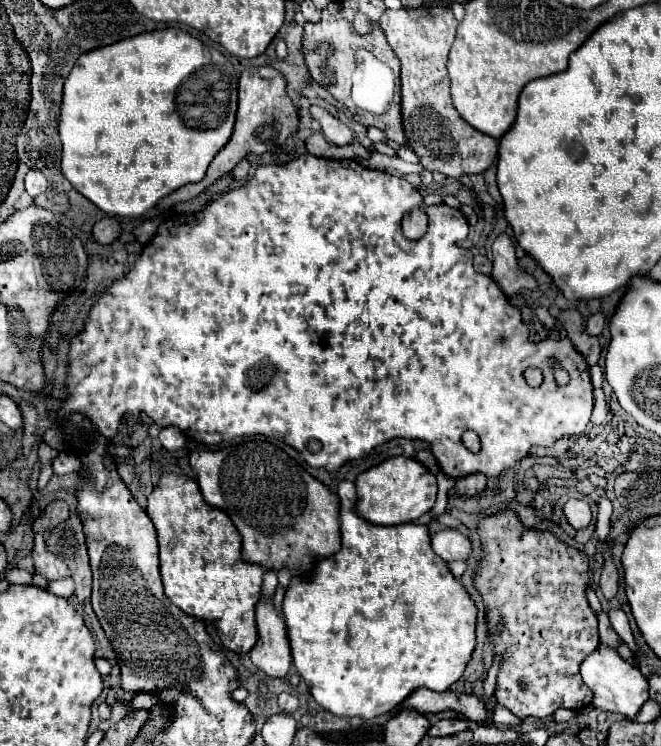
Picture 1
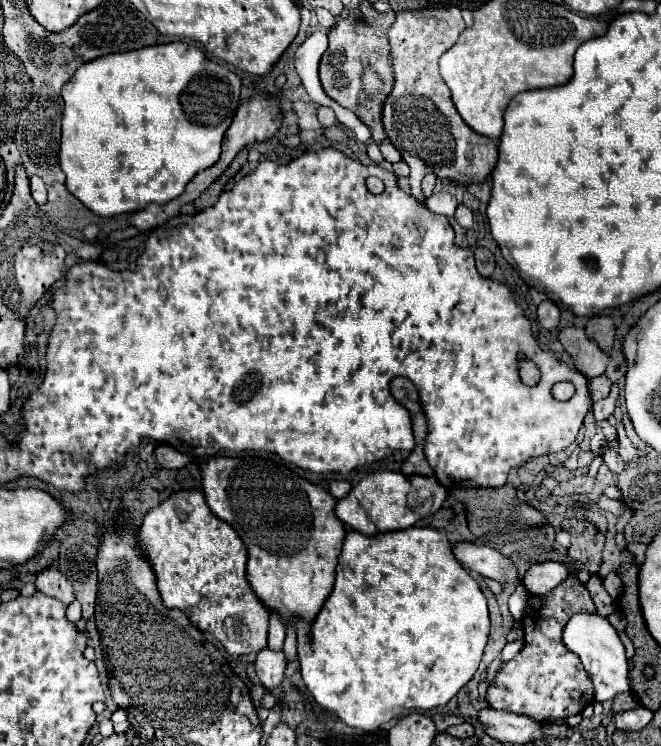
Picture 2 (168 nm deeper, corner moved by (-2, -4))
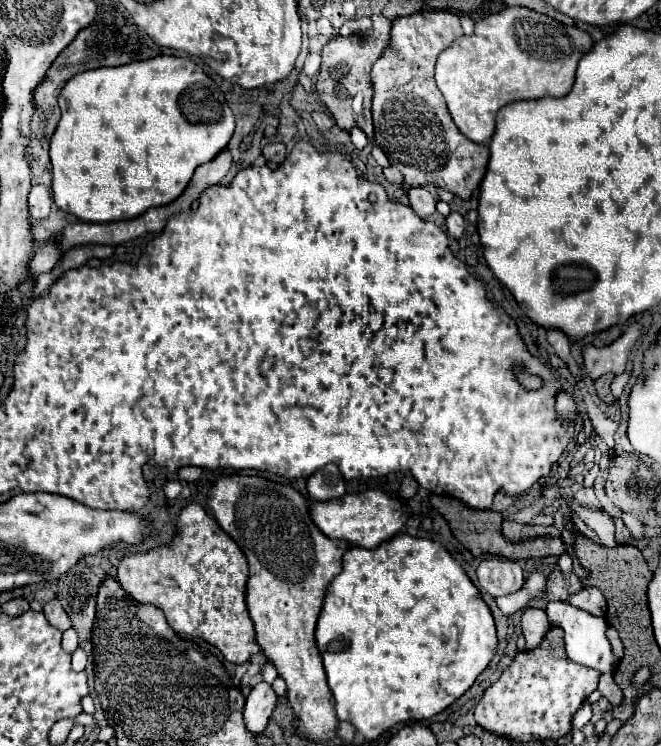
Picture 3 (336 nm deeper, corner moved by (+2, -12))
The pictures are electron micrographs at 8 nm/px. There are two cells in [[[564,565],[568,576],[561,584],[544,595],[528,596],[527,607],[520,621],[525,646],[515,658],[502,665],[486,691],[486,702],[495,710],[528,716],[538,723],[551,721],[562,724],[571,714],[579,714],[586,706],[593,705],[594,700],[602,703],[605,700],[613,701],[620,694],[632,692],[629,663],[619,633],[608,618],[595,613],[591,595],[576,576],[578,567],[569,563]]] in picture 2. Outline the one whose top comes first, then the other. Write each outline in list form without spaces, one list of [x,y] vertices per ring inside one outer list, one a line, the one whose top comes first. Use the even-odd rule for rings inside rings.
[[[564,564],[568,576],[544,595],[529,595],[520,621],[524,632],[523,649],[498,670],[486,691],[491,708],[528,716],[538,723],[564,723],[571,714],[579,714],[594,703],[594,687],[581,659],[563,641],[563,629],[575,614],[595,612],[596,607],[586,586],[576,576],[578,567]]]
[[[595,612],[575,614],[563,629],[565,646],[575,652],[594,687],[594,700],[613,701],[620,694],[632,692],[630,668],[623,642],[619,633],[611,626],[608,618],[598,616]]]

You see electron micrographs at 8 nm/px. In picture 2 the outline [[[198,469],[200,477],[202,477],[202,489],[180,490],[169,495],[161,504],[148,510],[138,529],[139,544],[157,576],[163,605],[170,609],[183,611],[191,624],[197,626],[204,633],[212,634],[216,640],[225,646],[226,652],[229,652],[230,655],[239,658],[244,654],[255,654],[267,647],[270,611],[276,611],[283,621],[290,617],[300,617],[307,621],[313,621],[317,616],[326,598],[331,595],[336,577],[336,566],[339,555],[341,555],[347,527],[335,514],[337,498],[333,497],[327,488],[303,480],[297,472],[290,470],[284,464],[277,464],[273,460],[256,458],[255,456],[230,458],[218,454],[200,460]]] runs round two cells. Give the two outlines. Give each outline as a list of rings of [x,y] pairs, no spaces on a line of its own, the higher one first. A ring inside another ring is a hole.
[[[222,454],[206,457],[200,460],[198,464],[200,477],[202,477],[202,494],[205,498],[205,503],[211,512],[218,516],[223,522],[227,522],[237,532],[237,535],[243,540],[247,547],[248,559],[246,562],[246,575],[251,588],[255,591],[258,598],[267,606],[270,611],[276,611],[283,621],[287,618],[303,618],[307,621],[313,621],[319,610],[323,607],[323,603],[327,597],[330,597],[336,577],[336,566],[338,564],[339,555],[341,555],[342,546],[344,544],[347,527],[335,514],[337,498],[328,492],[327,488],[313,484],[308,480],[303,480],[297,472],[290,470],[284,464],[277,464],[273,460],[267,458],[256,458],[255,456],[229,457]]]
[[[180,490],[148,510],[138,540],[157,576],[163,605],[183,611],[191,624],[212,634],[230,655],[239,658],[267,647],[270,610],[249,584],[247,547],[227,522],[211,512],[201,490]]]

